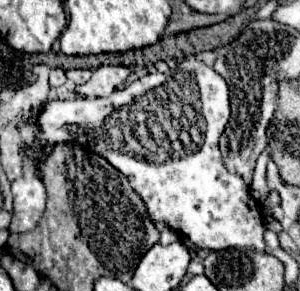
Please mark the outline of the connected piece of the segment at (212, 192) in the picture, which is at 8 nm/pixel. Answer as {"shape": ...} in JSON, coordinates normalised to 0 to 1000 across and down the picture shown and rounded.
{"shape":[[[650,199],[610,206],[590,227],[590,254],[577,254],[577,268],[590,275],[590,289],[557,289],[557,302],[530,302],[517,330],[477,330],[477,344],[463,344],[470,323],[523,302],[517,254],[490,254],[483,268],[450,275],[437,296],[383,309],[357,337],[157,344],[157,357],[143,357],[137,385],[117,399],[117,426],[130,440],[137,557],[163,529],[157,502],[217,488],[270,495],[277,509],[290,502],[303,522],[343,536],[377,577],[390,577],[410,605],[430,612],[437,646],[483,694],[490,742],[503,742],[503,763],[550,763],[563,784],[623,811],[663,852],[690,859],[817,852],[877,866],[883,763],[863,694],[837,680],[823,632],[797,605],[763,598],[737,557],[730,467],[763,419],[763,309],[750,275],[710,234]]]}

